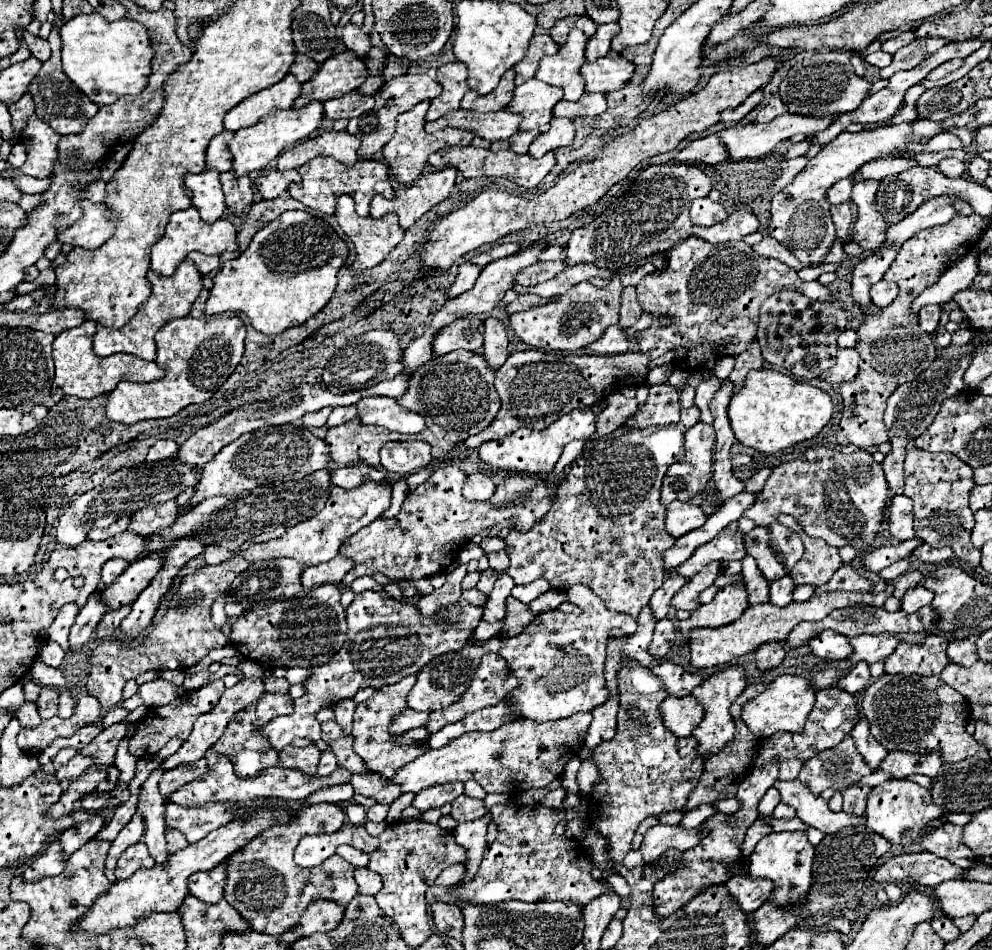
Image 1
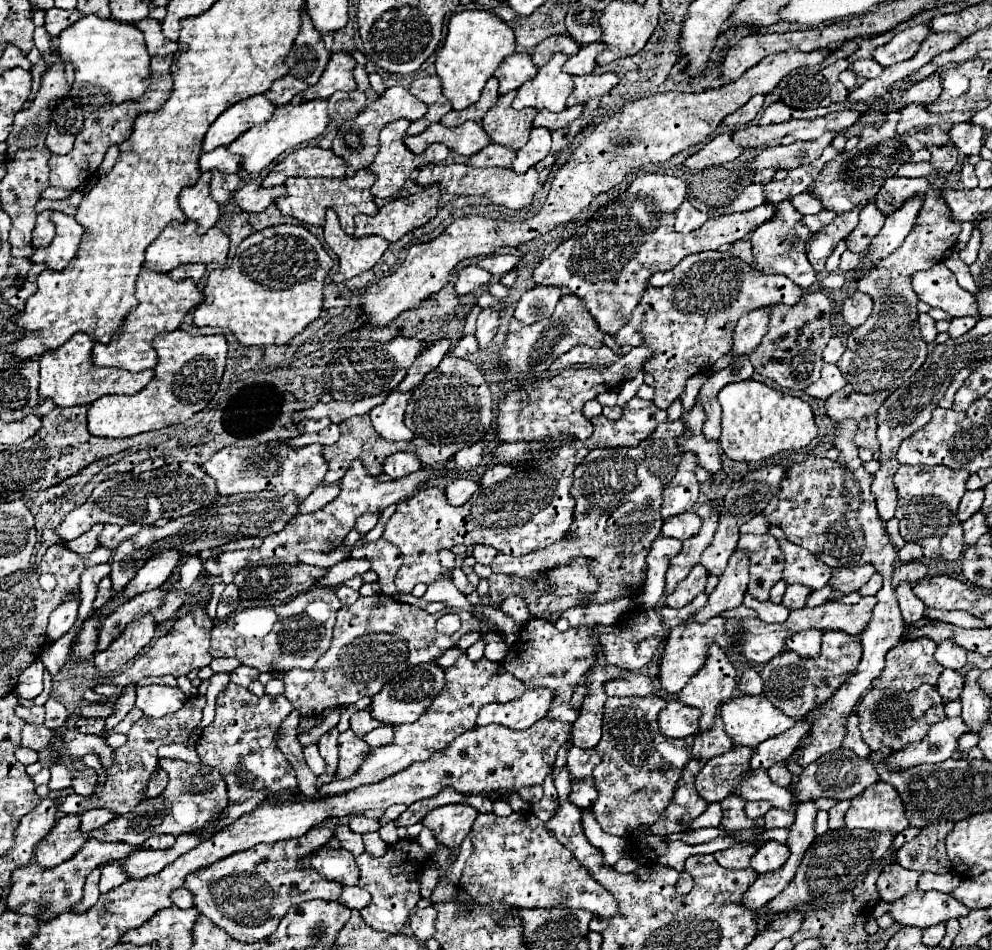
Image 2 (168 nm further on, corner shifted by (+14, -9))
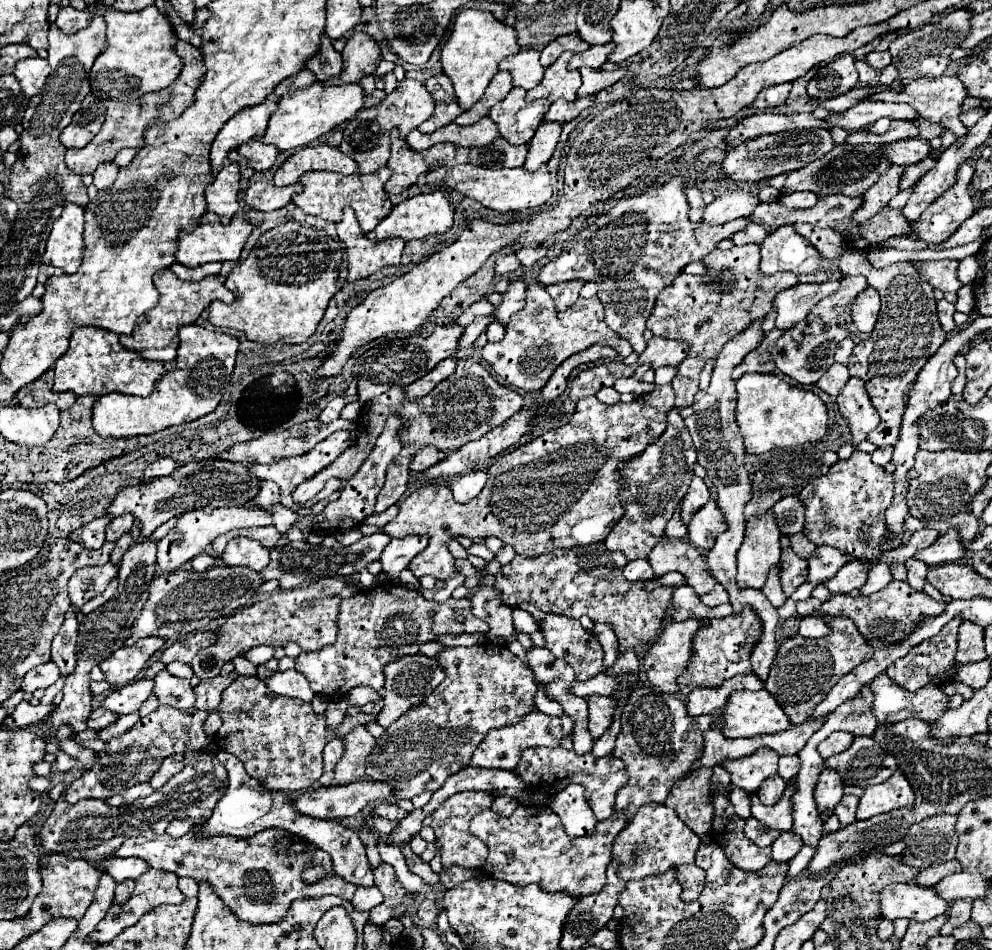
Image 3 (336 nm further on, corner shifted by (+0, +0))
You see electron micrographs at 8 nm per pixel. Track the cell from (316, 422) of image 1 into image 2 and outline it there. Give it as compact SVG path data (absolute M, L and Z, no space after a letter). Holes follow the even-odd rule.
M322 418L322 420L306 420L306 422L300 422L298 424L298 430L300 432L318 432L318 430L324 430L328 424L330 424L328 418Z

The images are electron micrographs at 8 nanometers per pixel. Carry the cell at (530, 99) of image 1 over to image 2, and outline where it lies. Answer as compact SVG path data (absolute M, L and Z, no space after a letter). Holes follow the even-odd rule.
M508 92L500 96L498 104L494 104L490 112L482 118L482 126L486 134L492 138L492 142L518 150L528 142L532 120L538 110L534 108L514 110L512 108L514 98L516 98L516 92Z

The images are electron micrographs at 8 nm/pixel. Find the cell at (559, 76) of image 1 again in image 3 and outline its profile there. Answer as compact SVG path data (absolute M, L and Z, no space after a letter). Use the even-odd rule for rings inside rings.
M562 53L550 67L546 67L544 79L526 93L526 101L534 101L534 99L548 99L550 103L554 103L556 99L566 99L566 101L574 101L576 93L582 85L580 73L578 71L570 71L566 65L570 61L572 53Z

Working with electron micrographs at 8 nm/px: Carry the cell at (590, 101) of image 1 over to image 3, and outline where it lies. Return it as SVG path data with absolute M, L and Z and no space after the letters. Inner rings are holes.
M590 95L590 97L576 99L576 101L572 101L572 103L568 103L568 101L560 99L560 101L556 101L556 103L552 103L552 105L550 105L550 109L548 109L548 111L546 111L546 115L544 115L544 121L568 123L568 121L576 119L576 117L578 117L586 107L590 107L590 105L592 105L592 101L594 101L594 97L592 97L592 95Z

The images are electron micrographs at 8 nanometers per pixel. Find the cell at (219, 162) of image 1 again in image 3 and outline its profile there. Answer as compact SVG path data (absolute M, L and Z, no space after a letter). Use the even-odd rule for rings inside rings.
M250 141L238 147L240 155L244 155L256 171L266 171L274 165L278 157L278 149L274 145L266 145L262 141Z

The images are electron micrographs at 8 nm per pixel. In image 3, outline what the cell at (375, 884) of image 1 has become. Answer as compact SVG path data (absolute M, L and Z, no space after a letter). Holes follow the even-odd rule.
M358 887L354 897L352 897L352 905L358 911L370 911L376 905L380 905L382 901L384 901L384 897L382 897L378 887Z

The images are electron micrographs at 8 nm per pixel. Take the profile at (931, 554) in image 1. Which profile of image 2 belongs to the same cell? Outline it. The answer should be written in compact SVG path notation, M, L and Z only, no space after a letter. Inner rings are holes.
M906 544L904 548L898 550L898 556L900 556L900 562L920 562L920 560L924 560L922 546L918 546L918 544Z

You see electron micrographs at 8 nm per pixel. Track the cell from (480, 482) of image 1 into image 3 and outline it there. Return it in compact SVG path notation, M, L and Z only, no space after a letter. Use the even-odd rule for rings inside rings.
M470 471L466 475L462 475L458 481L454 481L450 485L452 493L454 493L454 499L458 503L468 503L472 501L486 485L486 471Z

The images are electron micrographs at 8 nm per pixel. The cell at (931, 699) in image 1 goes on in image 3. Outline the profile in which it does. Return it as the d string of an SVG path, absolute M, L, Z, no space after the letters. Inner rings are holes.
M884 673L870 683L870 689L874 693L872 711L874 711L876 719L878 719L878 723L898 723L898 721L912 719L912 717L918 717L918 719L924 719L924 721L936 721L940 717L940 713L946 711L946 705L948 705L948 697L942 693L942 689L938 685L924 685L916 693L910 693L910 691L900 689Z

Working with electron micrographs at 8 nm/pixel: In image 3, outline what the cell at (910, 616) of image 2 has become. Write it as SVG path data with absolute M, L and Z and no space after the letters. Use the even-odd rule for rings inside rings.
M908 559L906 563L906 569L908 569L908 579L906 583L914 589L924 589L924 583L926 583L926 573L928 573L928 565L924 561L918 561L918 559Z

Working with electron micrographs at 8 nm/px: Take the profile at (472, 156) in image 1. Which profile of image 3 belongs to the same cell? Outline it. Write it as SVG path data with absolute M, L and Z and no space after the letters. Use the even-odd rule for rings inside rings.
M470 163L466 165L454 165L454 167L438 167L432 173L426 173L426 185L428 187L440 187L446 185L450 189L460 191L462 195L476 199L478 203L482 203L488 209L494 209L498 213L508 213L508 211L522 211L528 207L538 207L544 205L550 195L552 195L552 187L550 187L550 177L548 177L548 167L542 165L538 171L530 173L524 167L516 167L516 169L486 169L486 167L474 167Z

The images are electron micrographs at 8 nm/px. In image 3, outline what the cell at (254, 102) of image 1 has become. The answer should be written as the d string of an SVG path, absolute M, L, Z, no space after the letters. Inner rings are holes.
M266 99L264 103L238 113L234 119L230 119L222 127L222 131L218 133L218 137L212 145L212 151L210 151L210 163L212 163L214 175L222 169L224 159L228 157L230 149L236 149L242 143L260 141L260 137L264 137L268 119L274 111L276 111L276 101Z

